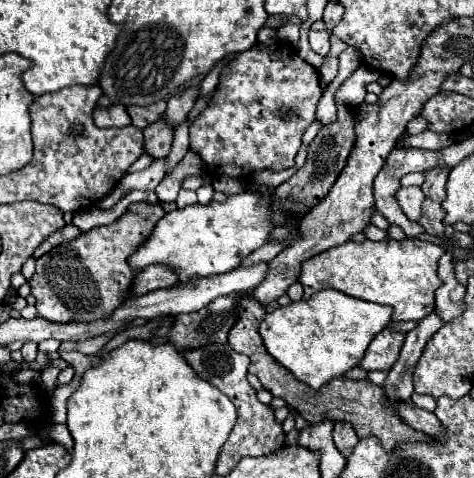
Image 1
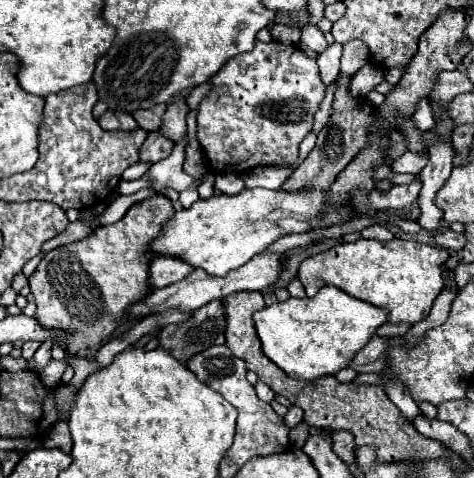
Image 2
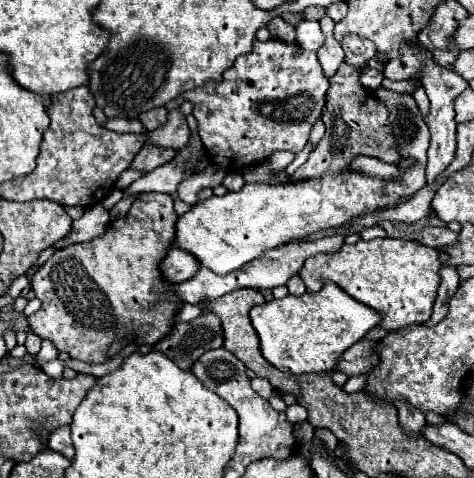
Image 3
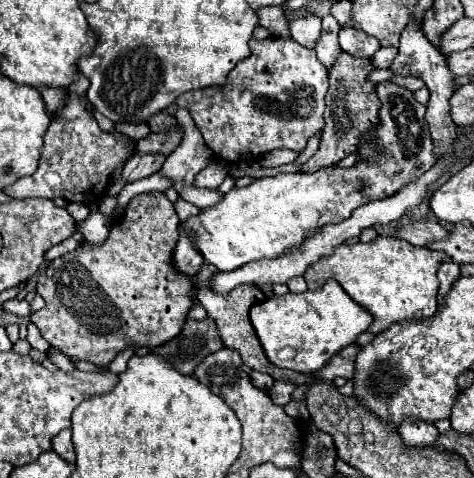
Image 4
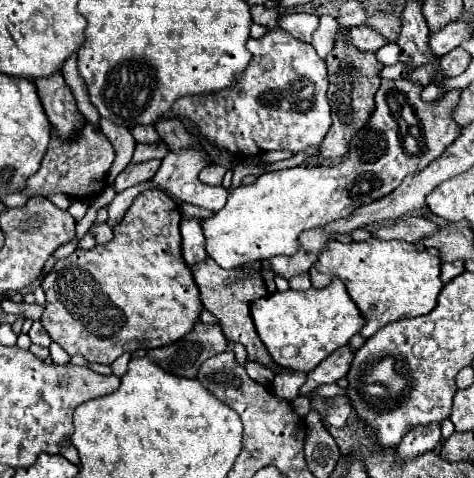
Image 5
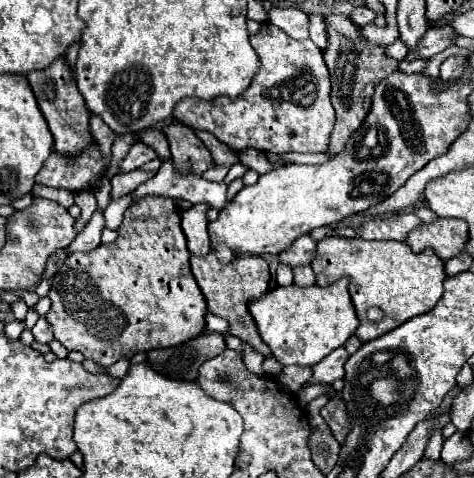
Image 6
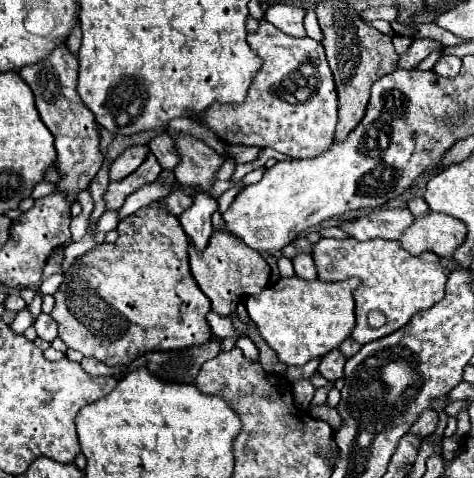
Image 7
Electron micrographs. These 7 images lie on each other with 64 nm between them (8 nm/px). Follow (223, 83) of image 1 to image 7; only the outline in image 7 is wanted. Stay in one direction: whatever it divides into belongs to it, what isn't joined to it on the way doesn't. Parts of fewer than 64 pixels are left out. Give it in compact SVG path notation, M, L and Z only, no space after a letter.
M264 18L260 28L248 34L248 44L262 58L262 68L252 78L244 102L212 104L196 120L204 120L228 144L272 148L290 158L316 156L320 148L328 148L338 120L338 92L322 44L308 36L288 36Z

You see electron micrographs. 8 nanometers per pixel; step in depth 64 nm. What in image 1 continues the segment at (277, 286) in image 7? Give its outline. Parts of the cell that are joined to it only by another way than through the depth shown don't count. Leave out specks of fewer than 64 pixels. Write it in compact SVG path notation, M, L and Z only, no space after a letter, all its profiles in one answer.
M326 288L326 290L316 292L308 302L306 300L290 302L288 306L278 306L276 310L266 312L264 320L260 322L260 336L264 340L268 354L276 362L280 362L286 370L290 370L294 374L294 378L298 378L300 382L306 382L310 388L318 390L328 380L340 378L346 370L350 370L358 364L360 356L364 356L372 338L386 328L386 324L390 322L390 316L392 316L392 308L388 308L388 306L378 306L378 304L372 304L366 300L350 298L350 296L344 296L342 292Z

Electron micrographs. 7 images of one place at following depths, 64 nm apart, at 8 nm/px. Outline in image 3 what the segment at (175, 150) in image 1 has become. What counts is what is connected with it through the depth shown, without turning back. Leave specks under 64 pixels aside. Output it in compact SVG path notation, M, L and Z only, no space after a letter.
M166 162L164 166L140 176L136 182L132 182L128 188L124 188L124 198L128 196L136 196L138 192L166 192L172 194L178 188L178 182L184 178L186 174L176 168L172 162Z

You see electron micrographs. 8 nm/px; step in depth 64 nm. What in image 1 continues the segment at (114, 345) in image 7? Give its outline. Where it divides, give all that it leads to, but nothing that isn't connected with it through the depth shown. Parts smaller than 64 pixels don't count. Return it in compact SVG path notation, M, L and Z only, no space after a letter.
M160 202L130 204L116 222L92 228L80 234L76 240L64 242L40 256L36 260L34 276L28 280L32 296L36 298L38 316L56 324L110 318L114 310L132 296L134 278L140 274L140 268L130 266L128 258L148 240L156 222L164 214L166 212Z

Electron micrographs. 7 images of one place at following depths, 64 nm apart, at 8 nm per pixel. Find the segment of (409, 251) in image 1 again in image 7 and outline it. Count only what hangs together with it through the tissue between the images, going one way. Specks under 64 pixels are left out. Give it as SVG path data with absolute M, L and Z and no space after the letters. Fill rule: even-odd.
M320 238L312 246L312 258L316 262L318 276L326 282L346 280L350 276L358 276L362 286L354 292L356 300L356 328L352 330L350 338L358 344L368 344L380 340L410 322L410 318L426 308L432 308L444 298L444 284L446 284L446 270L440 258L434 252L424 252L420 256L412 256L398 246L398 242L390 240L366 240L358 242L354 238ZM372 310L380 310L386 316L386 324L380 328L368 326L368 314Z

